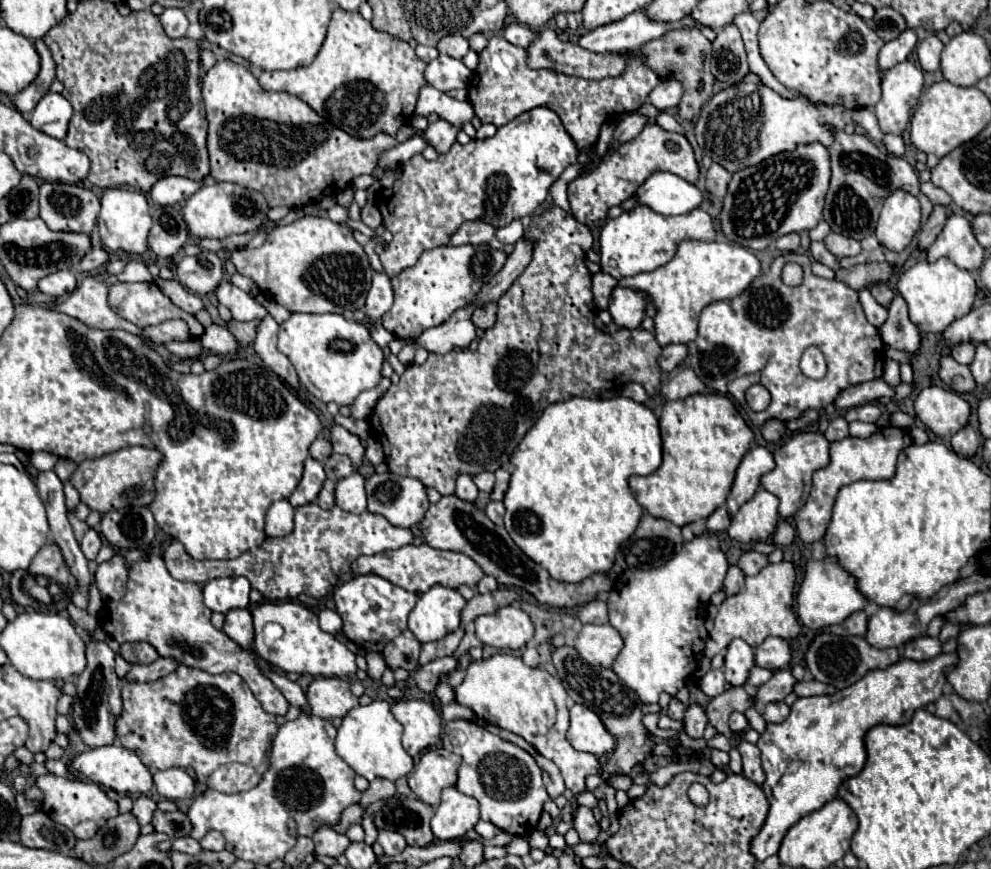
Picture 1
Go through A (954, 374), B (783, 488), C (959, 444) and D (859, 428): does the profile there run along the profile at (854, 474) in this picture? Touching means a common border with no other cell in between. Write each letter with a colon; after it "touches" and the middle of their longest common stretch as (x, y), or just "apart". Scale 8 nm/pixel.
A: apart
B: touches (812, 480)
C: apart
D: touches (863, 437)

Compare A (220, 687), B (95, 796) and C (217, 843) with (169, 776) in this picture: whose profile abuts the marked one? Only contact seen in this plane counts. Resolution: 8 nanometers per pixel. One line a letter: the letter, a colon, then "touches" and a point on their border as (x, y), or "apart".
A: touches (170, 768)
B: apart
C: apart

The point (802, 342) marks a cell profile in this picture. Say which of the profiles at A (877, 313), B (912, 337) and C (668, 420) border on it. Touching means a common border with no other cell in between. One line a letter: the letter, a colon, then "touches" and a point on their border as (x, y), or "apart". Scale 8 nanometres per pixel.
A: touches (865, 313)
B: touches (881, 337)
C: touches (742, 412)

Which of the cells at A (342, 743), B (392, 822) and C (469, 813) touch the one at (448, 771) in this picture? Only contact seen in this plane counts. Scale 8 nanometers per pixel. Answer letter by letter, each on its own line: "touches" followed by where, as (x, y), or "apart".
A: touches (412, 768)
B: touches (423, 801)
C: touches (441, 793)

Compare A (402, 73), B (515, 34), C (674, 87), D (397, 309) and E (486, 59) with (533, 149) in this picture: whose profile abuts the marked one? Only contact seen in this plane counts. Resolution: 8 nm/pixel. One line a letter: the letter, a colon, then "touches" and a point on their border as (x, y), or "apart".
A: apart
B: apart
C: apart
D: touches (418, 258)
E: touches (553, 112)

